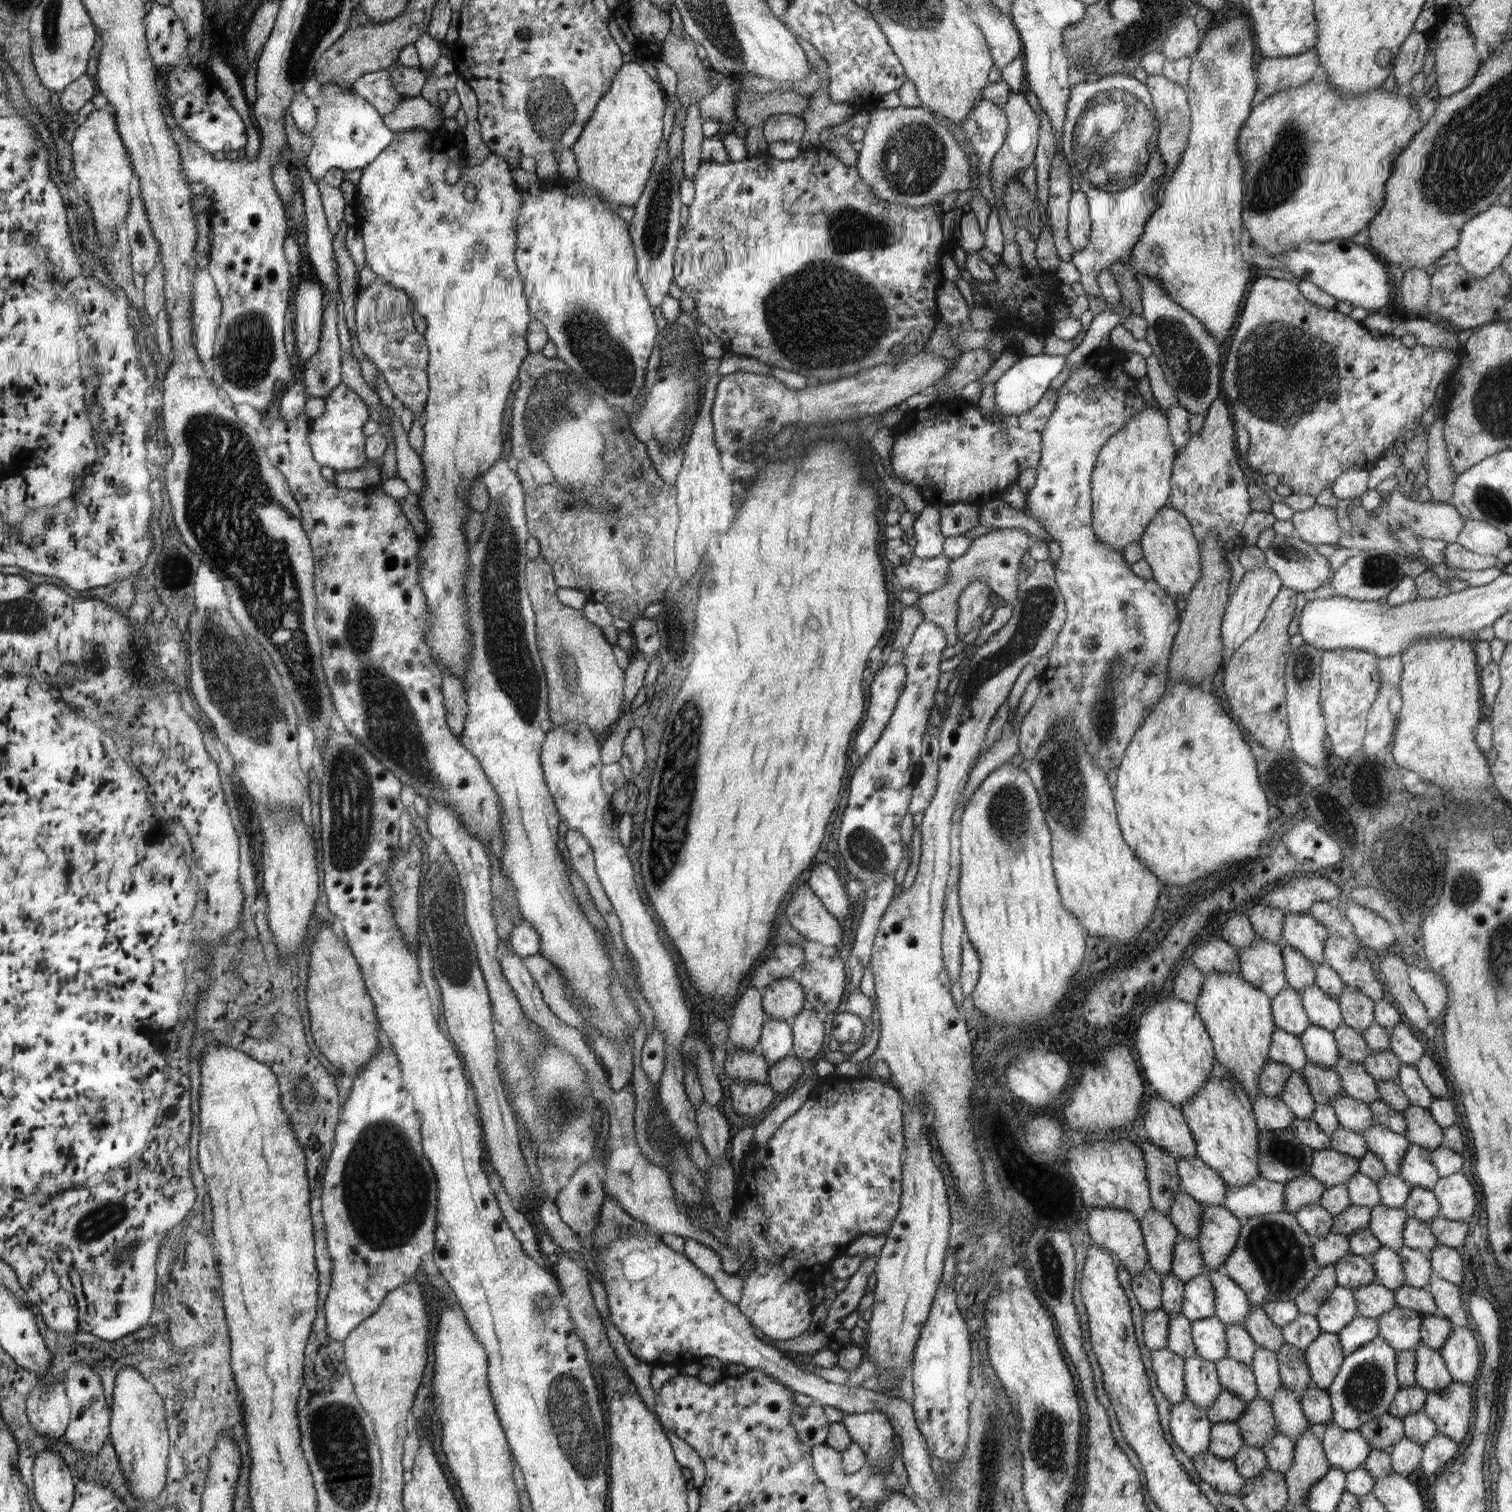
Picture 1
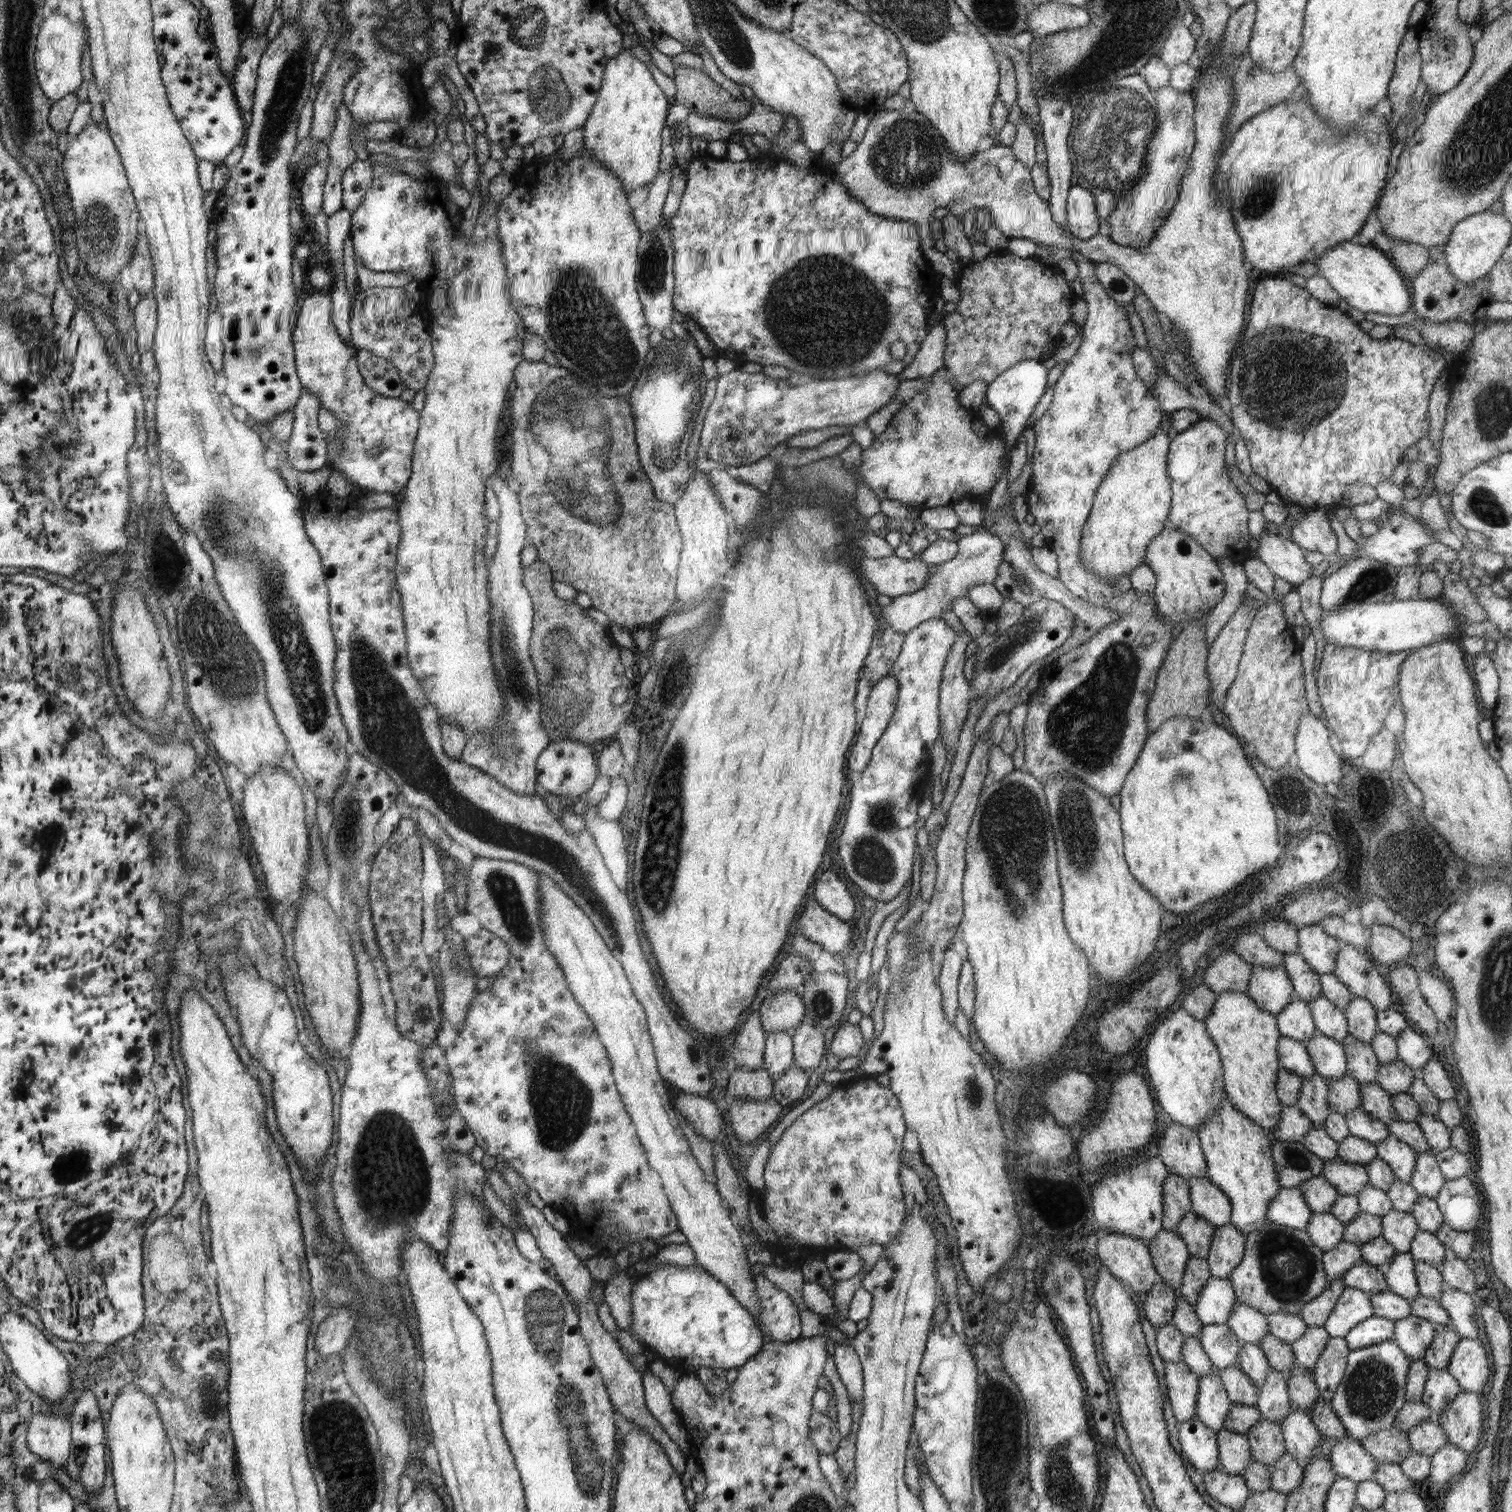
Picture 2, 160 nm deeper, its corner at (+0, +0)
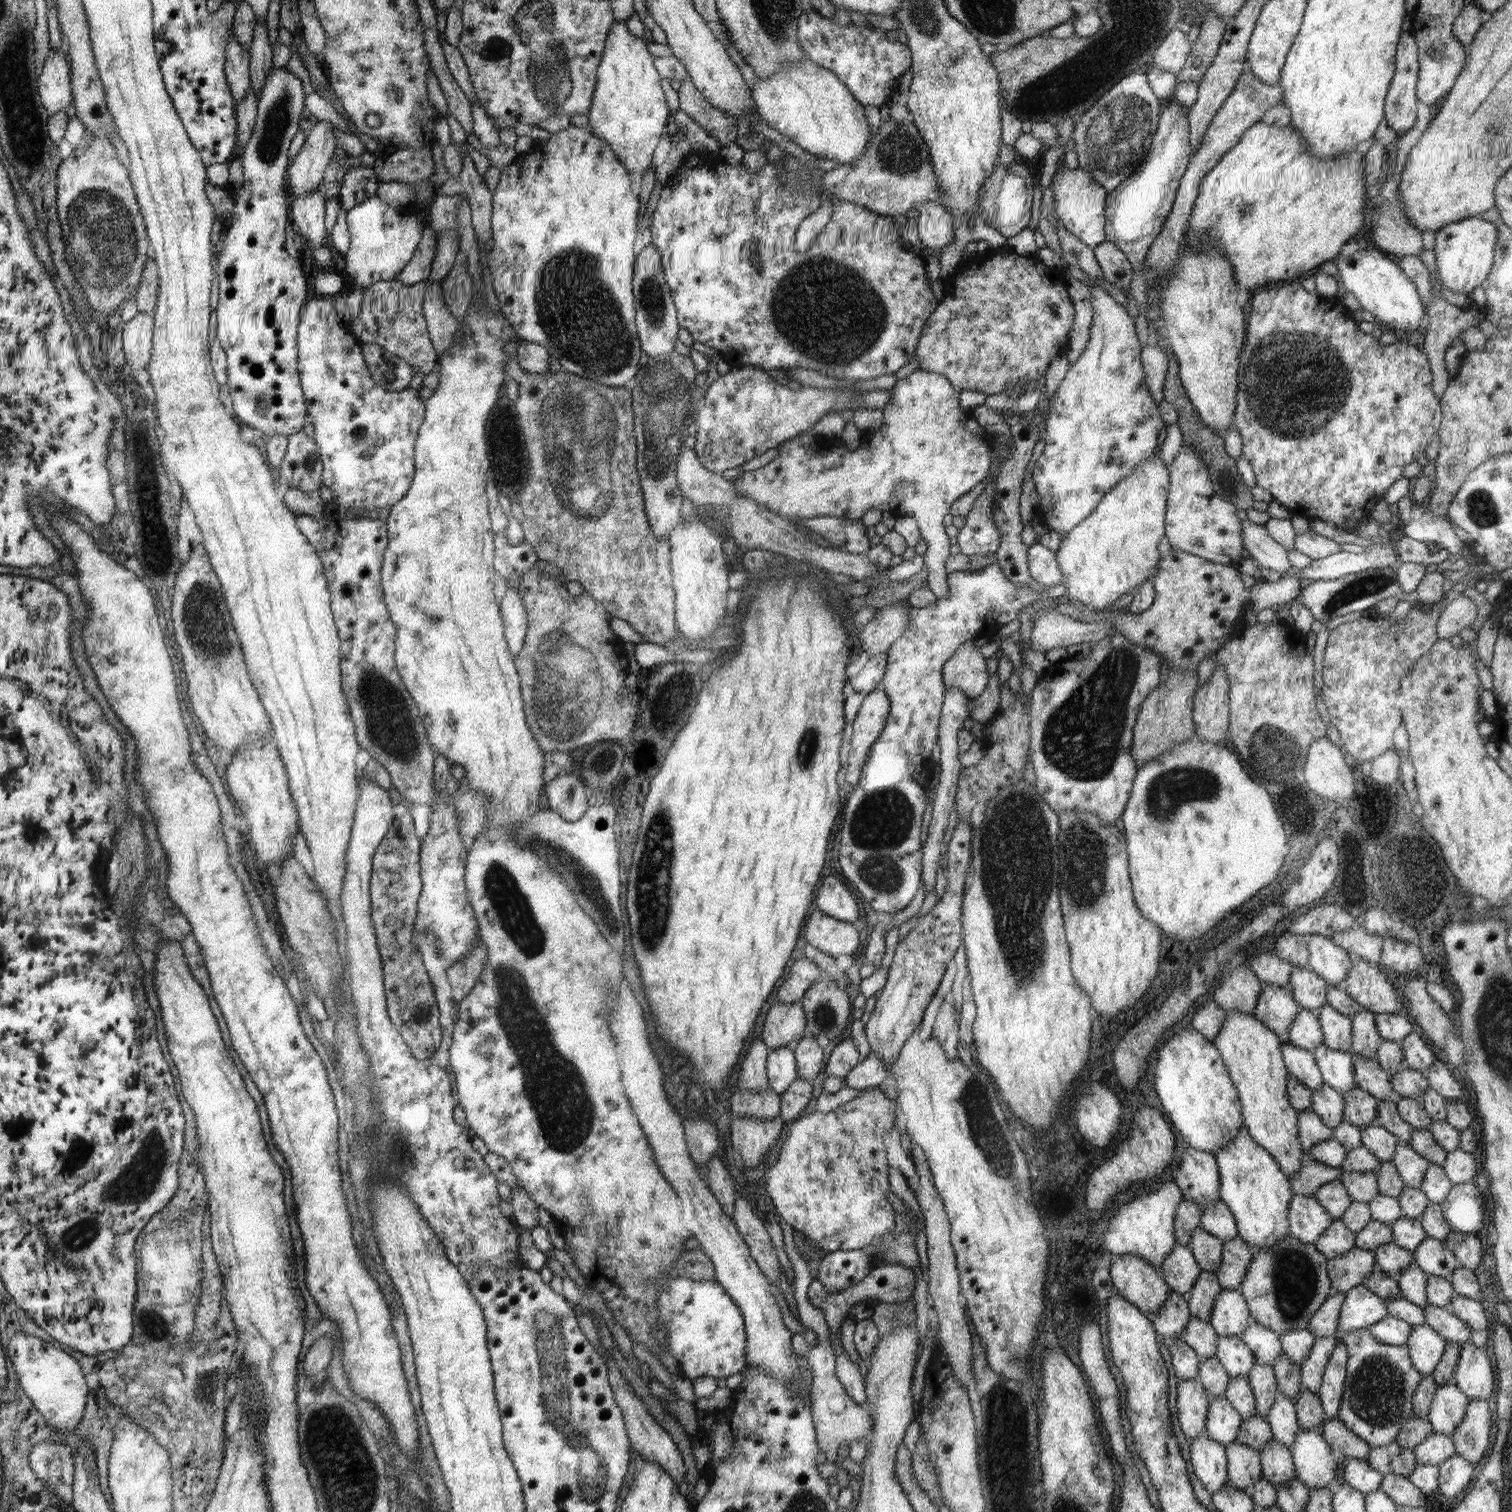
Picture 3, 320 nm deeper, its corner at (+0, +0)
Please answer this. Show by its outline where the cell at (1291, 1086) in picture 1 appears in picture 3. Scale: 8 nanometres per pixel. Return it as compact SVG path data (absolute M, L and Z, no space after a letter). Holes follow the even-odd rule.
M1323 1083L1320 1088L1312 1090L1312 1106L1314 1111L1330 1128L1336 1128L1344 1120L1344 1097L1335 1088Z

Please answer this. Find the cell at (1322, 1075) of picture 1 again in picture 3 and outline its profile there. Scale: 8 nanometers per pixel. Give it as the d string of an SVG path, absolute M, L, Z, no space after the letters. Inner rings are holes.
M1357 1086L1350 1092L1342 1093L1344 1097L1344 1120L1360 1128L1373 1126L1377 1119L1379 1100L1360 1090Z

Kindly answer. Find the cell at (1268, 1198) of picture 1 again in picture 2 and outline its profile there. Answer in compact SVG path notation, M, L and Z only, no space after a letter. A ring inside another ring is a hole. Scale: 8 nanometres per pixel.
M1280 1188L1277 1197L1271 1200L1267 1212L1268 1220L1304 1231L1312 1215L1313 1210L1299 1188Z

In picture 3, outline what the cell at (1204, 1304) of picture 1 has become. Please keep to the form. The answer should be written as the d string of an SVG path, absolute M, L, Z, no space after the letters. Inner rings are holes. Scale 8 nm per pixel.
M1223 1288L1211 1312L1209 1323L1219 1336L1237 1336L1246 1332L1252 1318L1243 1294L1237 1290Z

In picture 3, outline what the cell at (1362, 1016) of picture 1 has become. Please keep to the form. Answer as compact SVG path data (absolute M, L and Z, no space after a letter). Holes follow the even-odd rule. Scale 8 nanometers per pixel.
M1361 1009L1352 1021L1352 1049L1364 1058L1375 1059L1378 1047L1382 1045L1383 1039L1380 1037L1375 1025L1375 1013Z

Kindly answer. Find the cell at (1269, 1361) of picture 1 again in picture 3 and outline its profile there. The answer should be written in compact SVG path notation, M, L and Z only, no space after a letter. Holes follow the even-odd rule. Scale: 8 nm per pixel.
M1278 1392L1276 1401L1267 1412L1266 1421L1271 1427L1273 1440L1291 1448L1298 1431L1301 1430L1297 1422L1294 1400Z

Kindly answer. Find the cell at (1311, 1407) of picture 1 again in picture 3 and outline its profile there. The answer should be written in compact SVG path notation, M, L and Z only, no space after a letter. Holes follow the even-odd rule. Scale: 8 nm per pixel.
M1327 1418L1322 1423L1321 1434L1331 1448L1336 1448L1348 1458L1367 1461L1370 1446L1351 1432L1338 1418Z

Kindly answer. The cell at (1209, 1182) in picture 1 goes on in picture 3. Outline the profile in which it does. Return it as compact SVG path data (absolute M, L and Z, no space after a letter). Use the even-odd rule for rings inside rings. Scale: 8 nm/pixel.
M1220 1198L1201 1208L1201 1229L1224 1240L1237 1237L1237 1224L1229 1206Z

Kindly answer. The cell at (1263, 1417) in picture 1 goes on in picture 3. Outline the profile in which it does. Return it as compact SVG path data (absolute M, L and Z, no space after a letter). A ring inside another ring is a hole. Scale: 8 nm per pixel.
M1273 1440L1260 1452L1262 1476L1275 1487L1288 1484L1295 1477L1295 1466L1291 1449Z

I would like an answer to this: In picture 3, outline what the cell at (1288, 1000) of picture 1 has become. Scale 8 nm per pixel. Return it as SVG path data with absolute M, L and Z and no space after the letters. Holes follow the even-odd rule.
M1300 1008L1290 1031L1288 1042L1296 1048L1314 1051L1324 1043L1324 1034L1315 1012Z

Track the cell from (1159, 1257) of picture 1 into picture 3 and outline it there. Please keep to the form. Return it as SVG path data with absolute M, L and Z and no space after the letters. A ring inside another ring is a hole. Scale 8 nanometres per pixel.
M1179 1243L1161 1264L1159 1271L1171 1290L1183 1296L1193 1289L1196 1280L1203 1273L1194 1258L1193 1250L1188 1245Z

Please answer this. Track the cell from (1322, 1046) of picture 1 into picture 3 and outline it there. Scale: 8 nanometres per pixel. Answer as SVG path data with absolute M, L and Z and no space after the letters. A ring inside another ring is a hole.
M1324 1044L1312 1052L1324 1083L1341 1093L1350 1092L1357 1086L1351 1052L1331 1050Z

